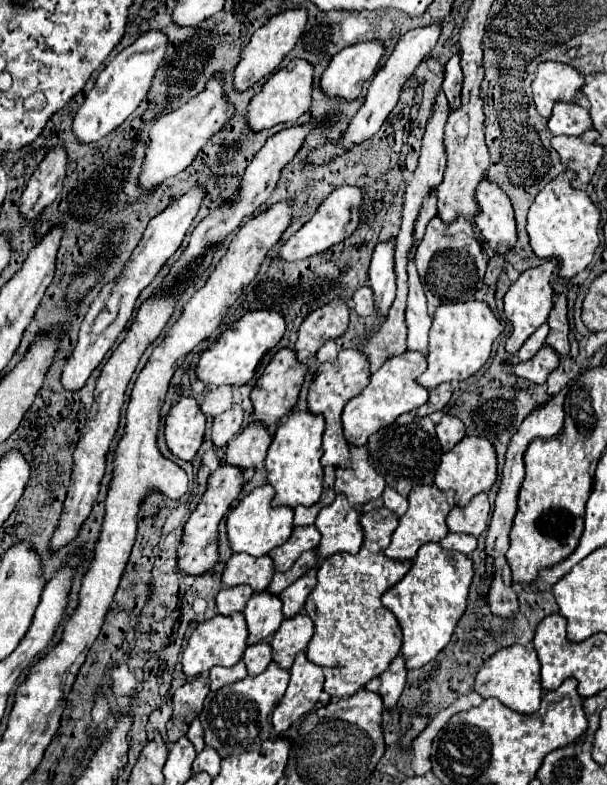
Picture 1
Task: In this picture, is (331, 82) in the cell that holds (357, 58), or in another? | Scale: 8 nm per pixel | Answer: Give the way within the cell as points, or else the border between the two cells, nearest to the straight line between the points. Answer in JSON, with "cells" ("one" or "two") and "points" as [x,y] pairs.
{"cells":"one","points":[[333,82]]}

